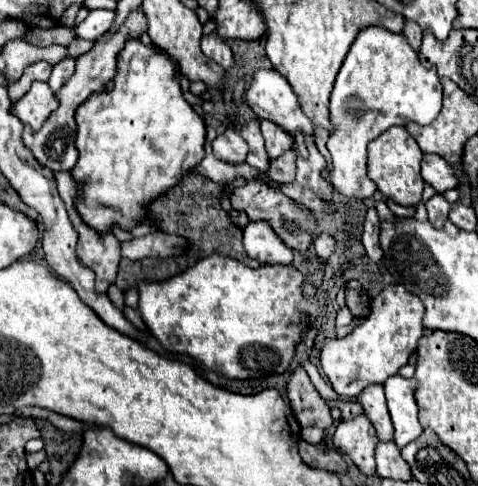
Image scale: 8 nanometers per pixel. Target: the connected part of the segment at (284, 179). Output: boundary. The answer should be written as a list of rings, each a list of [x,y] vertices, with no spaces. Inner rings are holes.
[[[287,150],[283,156],[271,162],[267,176],[279,184],[289,184],[295,180],[295,154],[293,150]]]

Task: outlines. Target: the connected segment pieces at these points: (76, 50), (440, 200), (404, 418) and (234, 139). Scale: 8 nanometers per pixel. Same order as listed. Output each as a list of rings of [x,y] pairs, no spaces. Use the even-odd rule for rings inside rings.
[[[75,38],[73,42],[67,47],[68,53],[74,58],[87,53],[93,47],[93,43],[81,38]]]
[[[435,194],[431,200],[425,202],[425,208],[429,212],[429,222],[437,230],[441,230],[443,224],[445,224],[445,220],[447,220],[447,216],[449,216],[449,210],[451,210],[449,202],[445,202],[445,198],[441,194]]]
[[[391,376],[383,386],[385,386],[389,414],[395,426],[395,444],[401,448],[413,442],[423,432],[417,420],[417,402],[415,402],[417,380]]]
[[[225,130],[213,140],[213,154],[215,158],[229,162],[229,164],[243,164],[247,158],[247,142],[239,138],[237,130]]]

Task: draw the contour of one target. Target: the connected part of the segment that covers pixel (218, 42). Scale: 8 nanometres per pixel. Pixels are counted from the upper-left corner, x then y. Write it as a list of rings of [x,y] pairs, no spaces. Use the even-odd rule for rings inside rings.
[[[211,32],[209,36],[201,38],[201,50],[211,60],[215,60],[217,64],[221,64],[225,70],[229,70],[233,66],[233,52],[231,52],[231,48],[215,32]]]

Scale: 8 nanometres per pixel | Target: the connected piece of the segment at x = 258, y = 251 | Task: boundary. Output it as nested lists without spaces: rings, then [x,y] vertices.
[[[251,222],[243,230],[243,244],[247,254],[261,264],[291,264],[293,252],[279,242],[279,236],[267,226],[267,222]]]

